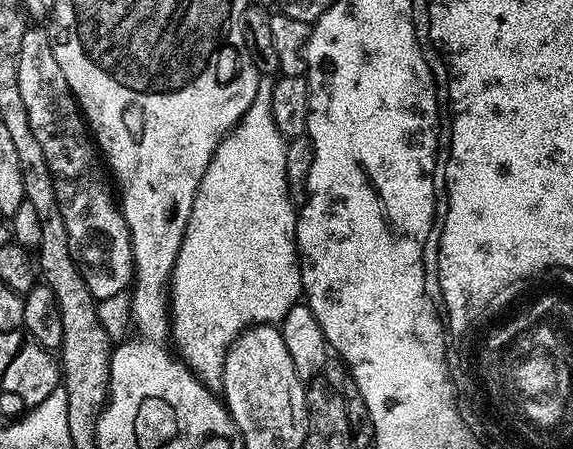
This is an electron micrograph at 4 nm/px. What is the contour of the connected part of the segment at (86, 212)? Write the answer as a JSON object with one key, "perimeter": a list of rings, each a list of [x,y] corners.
{"perimeter":[[[31,25],[23,32],[17,57],[17,89],[21,89],[21,101],[25,101],[25,113],[29,113],[29,129],[33,129],[33,137],[37,137],[37,142],[41,144],[41,153],[45,153],[45,161],[53,177],[61,217],[65,217],[65,233],[69,233],[69,249],[81,277],[85,277],[85,285],[89,285],[89,293],[93,293],[97,301],[124,294],[132,286],[135,273],[127,222],[122,210],[117,206],[117,199],[112,188],[111,191],[107,188],[108,176],[101,166],[100,152],[89,134],[87,120],[83,112],[79,110],[79,102],[75,100],[75,96],[69,89],[69,81],[65,81],[65,73],[61,73],[61,65],[57,65],[57,57],[53,57],[53,45],[46,26]]]}

